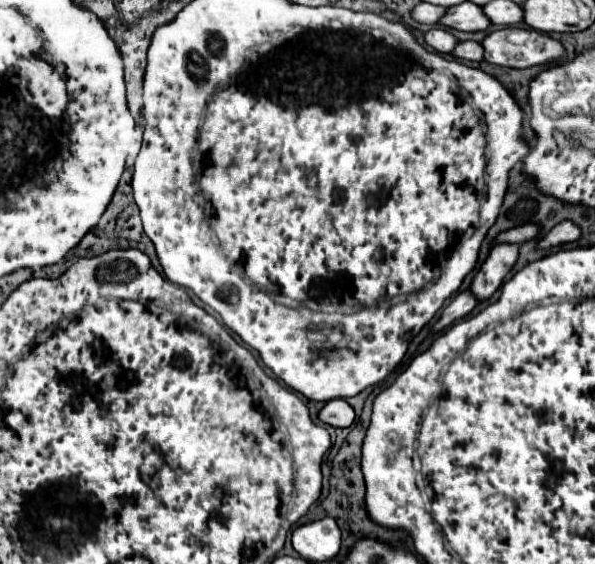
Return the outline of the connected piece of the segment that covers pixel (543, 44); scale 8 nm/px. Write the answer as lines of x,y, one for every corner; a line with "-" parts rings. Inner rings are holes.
521,27
495,29
483,39
481,45
485,49
485,61
495,63
495,65
503,65
503,67
517,67
517,69
545,65
549,61
557,61
567,55
561,41
557,41
545,33
539,33
535,29
521,29

